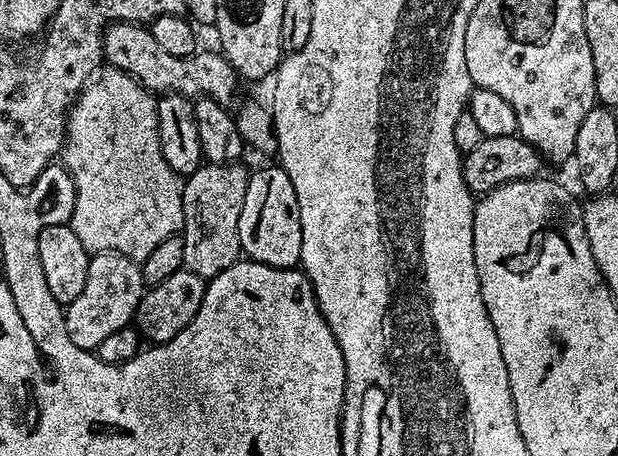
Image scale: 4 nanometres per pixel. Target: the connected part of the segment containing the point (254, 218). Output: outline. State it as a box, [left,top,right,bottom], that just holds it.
[239,165,303,270]

